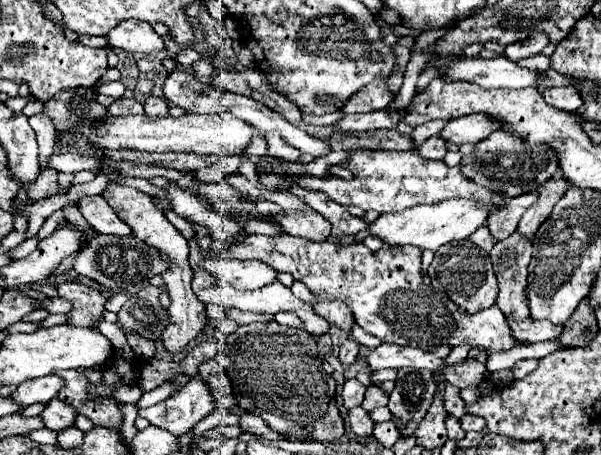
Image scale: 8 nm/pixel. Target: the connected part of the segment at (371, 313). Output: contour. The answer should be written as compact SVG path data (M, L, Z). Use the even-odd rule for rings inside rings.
M284 233L276 237L248 235L244 243L228 249L228 257L260 259L274 271L290 273L296 281L302 281L318 299L344 301L352 309L356 323L384 343L430 351L438 345L456 347L466 341L472 347L486 349L488 353L508 351L518 345L510 333L504 313L496 305L482 309L476 315L468 315L460 311L460 307L456 307L446 295L440 295L426 285L420 273L422 251L418 247L382 247L380 251L372 253L362 243L310 243Z

